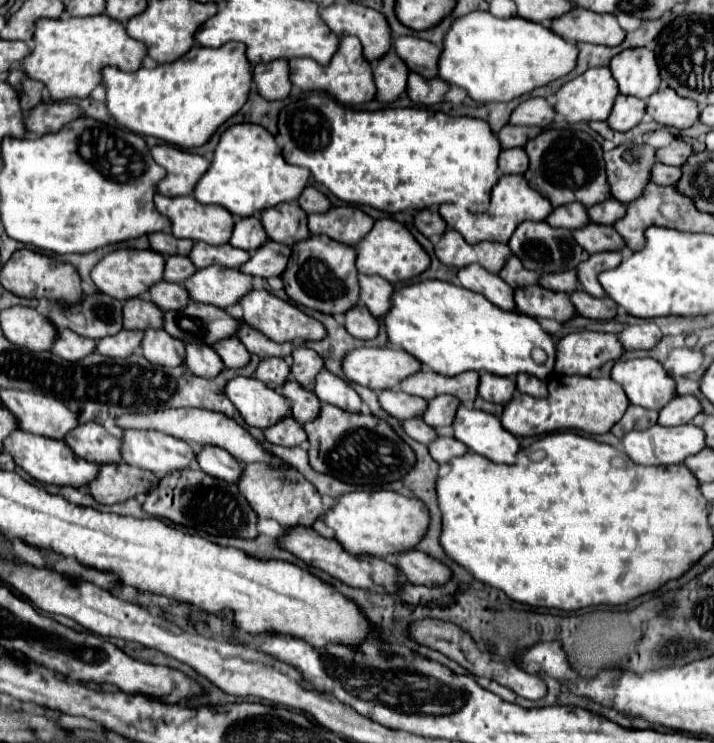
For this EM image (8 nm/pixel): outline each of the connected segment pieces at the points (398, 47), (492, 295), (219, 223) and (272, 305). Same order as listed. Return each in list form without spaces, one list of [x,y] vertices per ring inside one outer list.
[[[400,36],[392,42],[392,50],[402,58],[402,62],[424,78],[436,76],[436,56],[440,48],[428,40],[416,36]]]
[[[470,264],[458,270],[458,280],[464,288],[486,296],[502,310],[514,310],[514,290],[500,280],[498,274],[486,272],[480,264]]]
[[[154,196],[156,210],[172,222],[172,234],[176,238],[202,240],[208,244],[226,244],[232,234],[234,216],[220,206],[196,204],[192,196],[168,198]]]
[[[250,290],[240,298],[238,304],[242,308],[242,320],[250,328],[262,332],[274,342],[304,342],[304,340],[320,340],[320,336],[324,336],[324,326],[316,318],[304,314],[298,306],[280,300],[268,290]]]

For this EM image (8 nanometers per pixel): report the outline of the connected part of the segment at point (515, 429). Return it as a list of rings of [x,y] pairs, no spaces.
[[[554,376],[548,382],[548,398],[534,398],[528,394],[514,396],[502,406],[500,422],[514,436],[540,436],[558,430],[582,430],[586,434],[604,434],[628,408],[624,390],[612,378],[590,376]]]

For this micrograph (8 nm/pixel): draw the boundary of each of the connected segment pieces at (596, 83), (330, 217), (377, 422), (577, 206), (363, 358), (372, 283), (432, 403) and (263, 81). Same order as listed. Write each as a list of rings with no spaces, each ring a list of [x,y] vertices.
[[[596,66],[596,68],[588,68],[582,76],[572,78],[558,88],[554,110],[556,110],[556,114],[564,116],[564,120],[570,124],[590,122],[590,120],[606,120],[610,110],[612,110],[616,96],[618,96],[618,84],[612,76],[610,68]]]
[[[340,206],[322,214],[308,214],[308,228],[312,234],[326,234],[332,240],[354,246],[360,236],[372,228],[374,220],[360,208]]]
[[[322,402],[320,412],[314,420],[304,424],[308,434],[308,458],[310,466],[322,474],[334,474],[334,478],[352,484],[352,486],[366,486],[366,484],[380,484],[400,480],[408,468],[412,468],[414,452],[408,448],[406,442],[396,436],[396,432],[380,418],[362,412],[348,412],[336,408],[332,404]]]
[[[570,202],[570,204],[564,204],[564,206],[558,206],[550,212],[550,216],[546,218],[548,224],[552,226],[558,226],[558,228],[582,228],[584,222],[590,222],[588,220],[588,214],[586,214],[586,206],[580,204],[580,202]]]
[[[362,346],[342,358],[342,372],[350,382],[362,384],[370,390],[396,388],[404,376],[418,372],[420,364],[404,350]]]
[[[358,274],[360,284],[360,302],[376,316],[382,318],[388,310],[388,296],[392,294],[394,286],[384,280],[382,276],[370,276],[370,274]]]
[[[436,396],[432,400],[428,400],[428,408],[424,410],[422,418],[426,424],[430,424],[432,428],[440,428],[440,426],[450,426],[452,424],[452,416],[458,408],[458,400],[454,396]]]
[[[272,60],[268,64],[254,66],[254,84],[262,98],[266,100],[282,100],[290,94],[290,80],[288,80],[288,62],[286,60]]]

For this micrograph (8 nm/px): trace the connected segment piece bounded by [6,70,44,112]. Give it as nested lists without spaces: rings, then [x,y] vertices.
[[[10,70],[8,80],[6,80],[20,96],[20,108],[24,112],[28,112],[28,108],[34,108],[36,102],[42,100],[42,88],[44,84],[40,84],[38,80],[32,80],[28,76],[24,76],[22,70]]]

